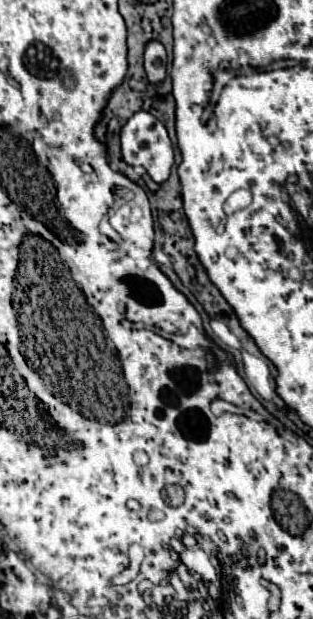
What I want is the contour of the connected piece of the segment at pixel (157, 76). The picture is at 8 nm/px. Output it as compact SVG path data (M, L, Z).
M154 41L146 45L144 51L144 67L150 83L162 83L166 79L166 49L162 43Z

